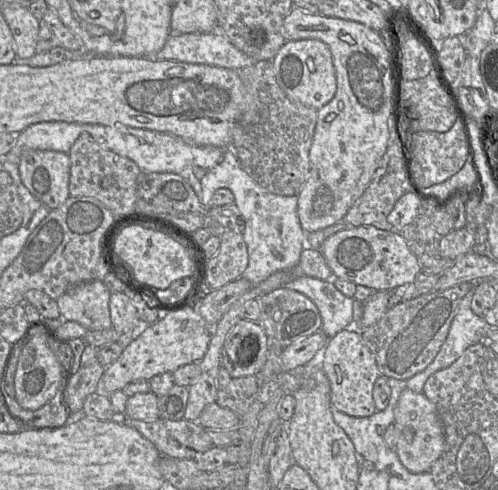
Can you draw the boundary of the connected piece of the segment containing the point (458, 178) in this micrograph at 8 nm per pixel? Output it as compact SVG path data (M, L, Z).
M469 152L464 166L452 177L443 183L422 189L421 192L434 197L438 201L454 199L457 196L464 196L467 190L478 184L478 173L474 165L474 155Z

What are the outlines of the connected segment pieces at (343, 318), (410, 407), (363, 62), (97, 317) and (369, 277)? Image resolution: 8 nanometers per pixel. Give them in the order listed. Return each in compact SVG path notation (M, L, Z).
M302 276L290 281L285 287L300 292L313 301L322 319L321 332L327 338L353 326L355 298L339 291L333 280Z
M407 388L402 391L394 410L397 433L396 453L403 466L411 473L430 472L433 463L444 450L445 430L443 421L433 402L424 393Z
M294 7L284 18L283 37L286 41L318 39L330 49L335 68L337 90L326 105L318 109L312 145L309 151L310 170L300 189L297 215L305 233L325 229L341 222L353 203L370 183L388 147L388 120L391 116L391 77L388 42L362 23L321 14L311 14Z
M101 280L79 284L56 299L61 318L82 324L88 330L112 327L110 318L111 291Z
M361 225L333 234L325 240L321 252L334 278L352 281L375 291L392 291L413 282L421 273L418 257L411 252L408 241L402 235L372 225Z

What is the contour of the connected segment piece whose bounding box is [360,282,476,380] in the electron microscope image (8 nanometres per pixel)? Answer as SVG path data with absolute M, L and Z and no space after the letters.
M464 282L400 302L391 306L375 324L360 329L365 344L375 357L380 375L406 380L423 371L446 340L461 300L475 285L474 282Z

